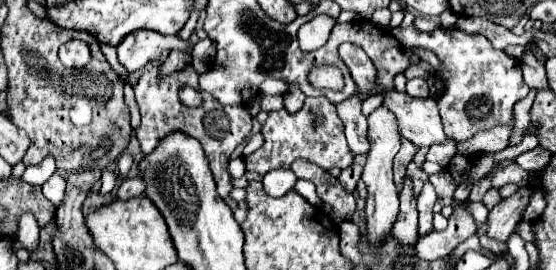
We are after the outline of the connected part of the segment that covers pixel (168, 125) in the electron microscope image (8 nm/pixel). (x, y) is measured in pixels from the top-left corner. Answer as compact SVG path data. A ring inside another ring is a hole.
M189 66L181 72L175 72L171 76L159 76L159 68L145 70L145 74L141 76L141 80L135 86L135 98L137 98L139 110L141 110L141 124L137 128L137 138L139 138L143 154L149 154L157 146L157 140L173 130L183 130L185 134L197 138L209 158L211 172L217 182L217 192L223 198L229 198L229 192L233 190L233 184L231 184L233 178L227 169L229 156L249 136L251 114L247 112L245 106L223 106L217 98L209 96L207 92L201 92L203 94L201 106L197 106L197 108L185 106L179 100L179 90L183 86L191 86L191 88L199 90L197 78L199 78L199 74L193 66Z

